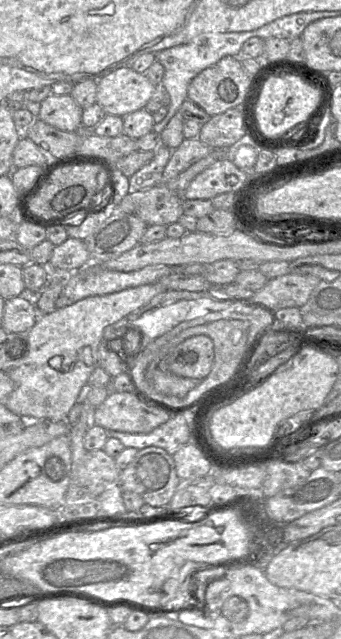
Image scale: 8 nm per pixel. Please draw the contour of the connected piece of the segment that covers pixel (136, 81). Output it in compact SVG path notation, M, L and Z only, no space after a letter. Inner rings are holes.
M118 68L97 80L96 103L106 115L124 117L144 109L156 86L144 73Z

